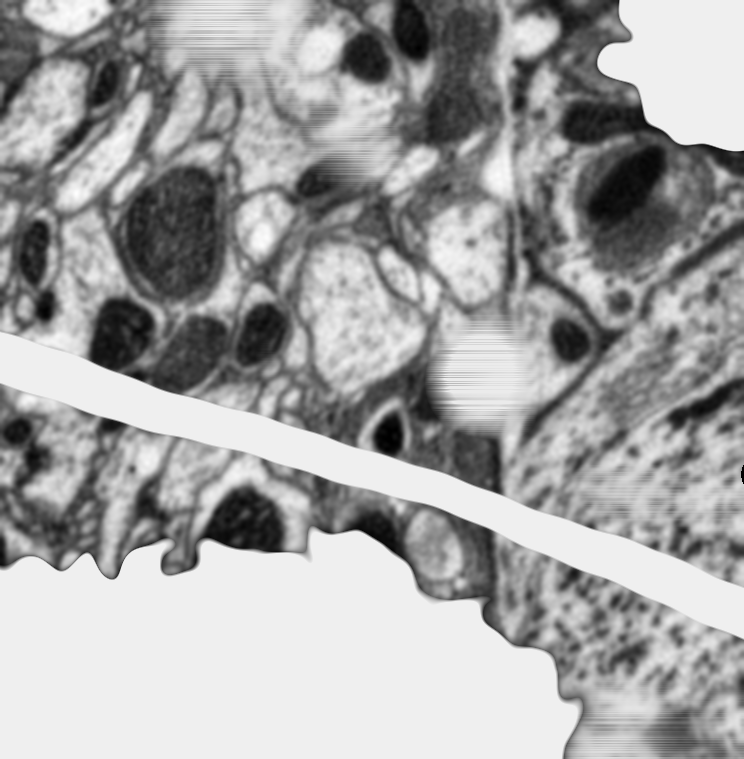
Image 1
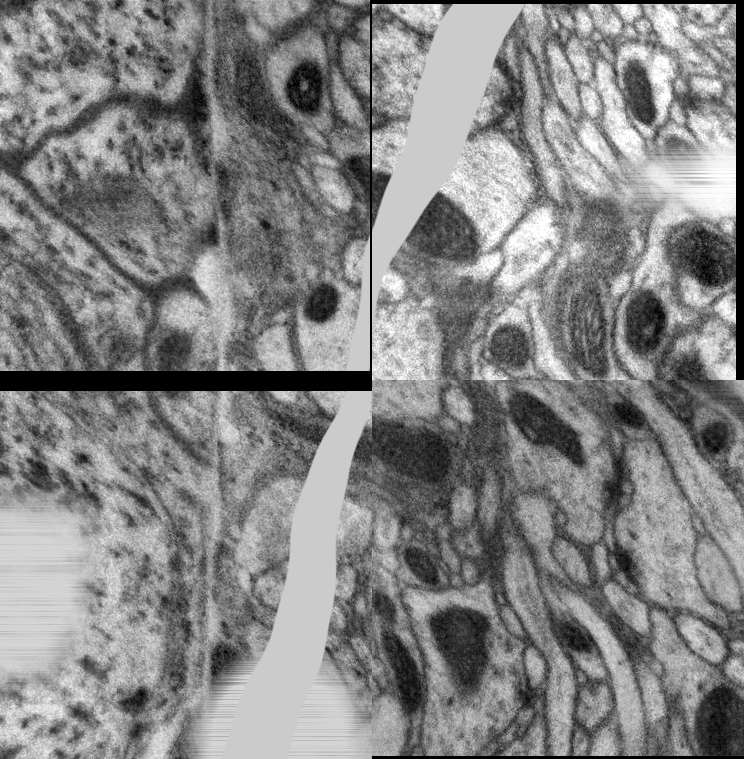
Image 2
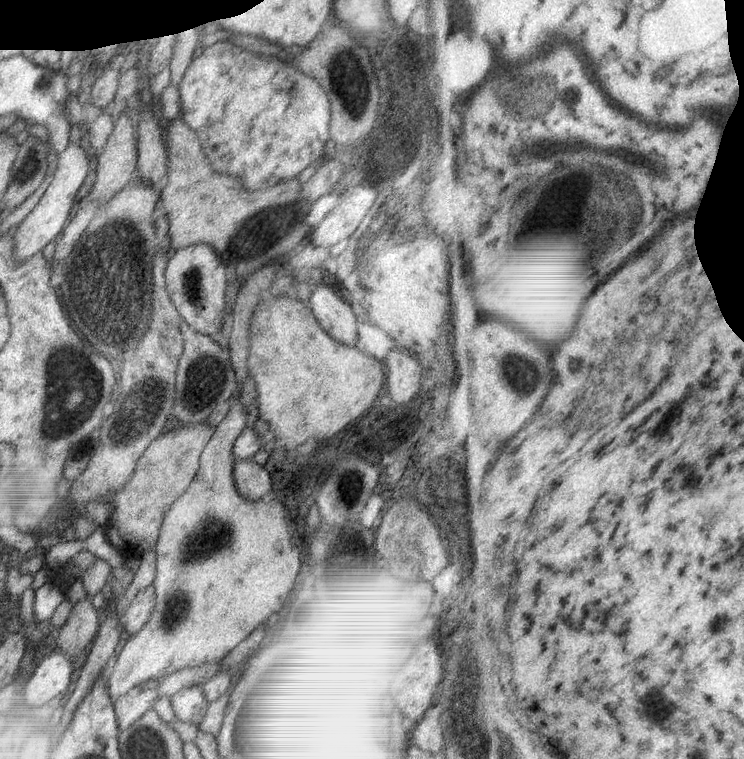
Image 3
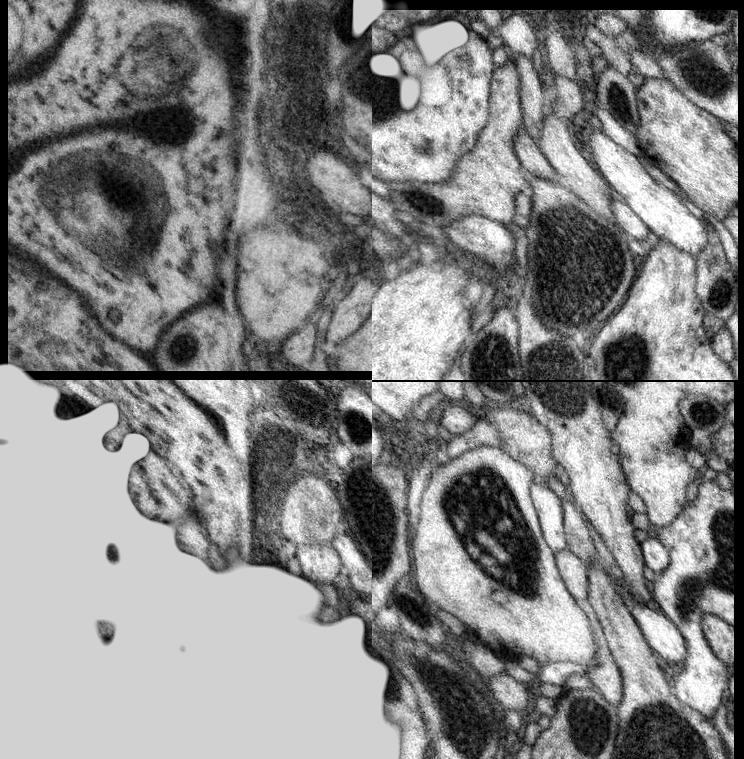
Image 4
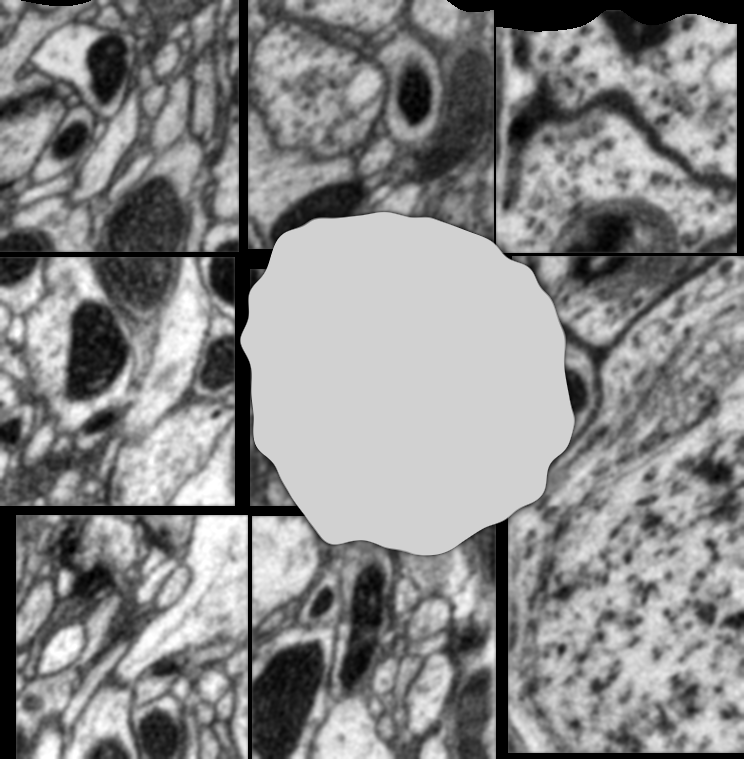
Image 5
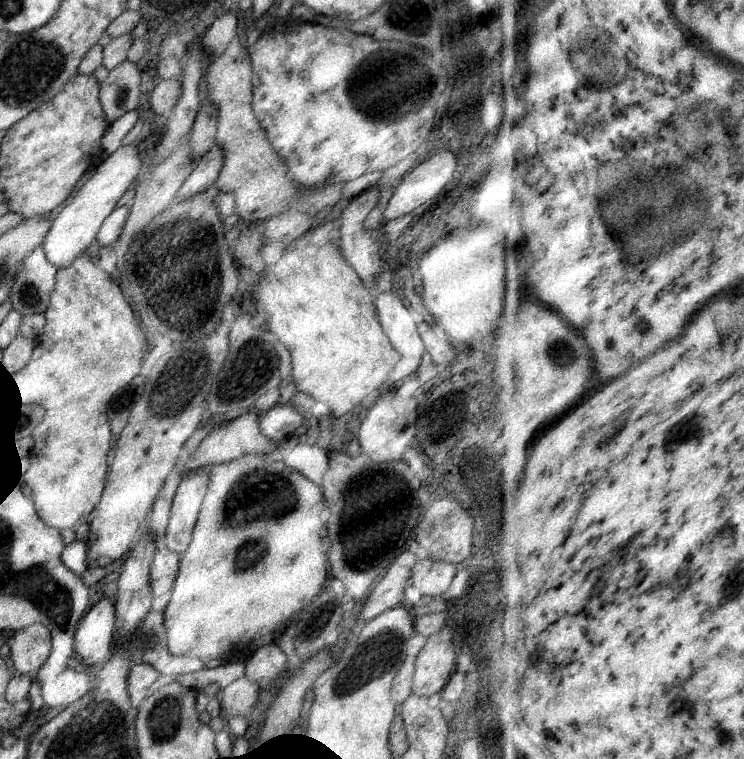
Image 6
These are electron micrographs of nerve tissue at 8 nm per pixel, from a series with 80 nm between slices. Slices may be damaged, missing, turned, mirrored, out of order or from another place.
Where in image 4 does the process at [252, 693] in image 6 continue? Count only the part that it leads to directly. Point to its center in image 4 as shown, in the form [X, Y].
[510, 695]

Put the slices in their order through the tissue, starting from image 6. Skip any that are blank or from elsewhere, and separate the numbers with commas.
6, 4, 1, 3, 5, 2

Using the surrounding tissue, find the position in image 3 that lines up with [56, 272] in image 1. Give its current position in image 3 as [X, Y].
[2, 339]

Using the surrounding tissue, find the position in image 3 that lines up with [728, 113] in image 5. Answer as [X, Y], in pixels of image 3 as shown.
[667, 72]

